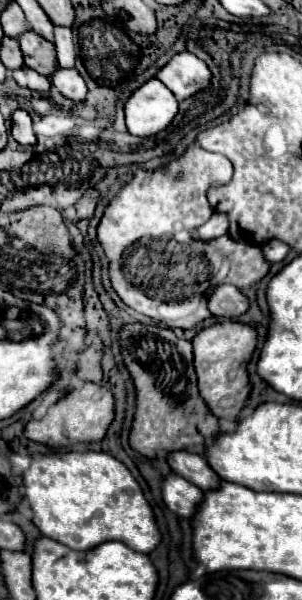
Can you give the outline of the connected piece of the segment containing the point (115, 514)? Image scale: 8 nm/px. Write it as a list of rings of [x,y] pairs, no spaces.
[[[91,451],[91,453],[67,453],[65,457],[45,455],[41,459],[33,459],[31,469],[25,471],[23,483],[27,489],[25,497],[29,499],[31,509],[35,513],[33,523],[39,527],[39,531],[45,537],[55,539],[75,551],[91,551],[89,547],[97,547],[99,543],[107,543],[107,539],[115,539],[125,543],[133,551],[149,555],[151,551],[157,549],[161,541],[155,513],[149,501],[145,499],[141,485],[121,461],[117,461],[107,453]]]

